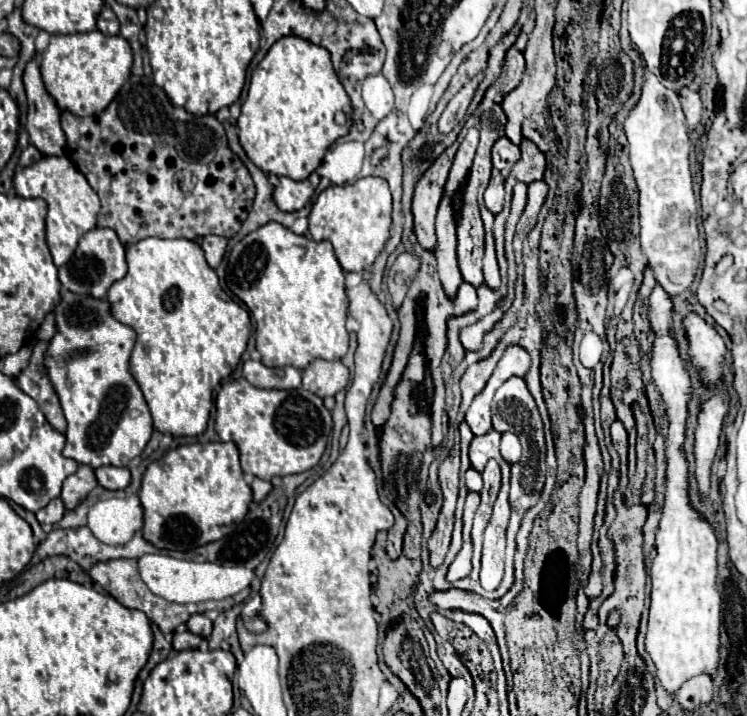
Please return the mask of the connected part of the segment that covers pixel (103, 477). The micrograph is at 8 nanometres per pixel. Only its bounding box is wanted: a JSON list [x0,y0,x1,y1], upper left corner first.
[94,466,132,490]

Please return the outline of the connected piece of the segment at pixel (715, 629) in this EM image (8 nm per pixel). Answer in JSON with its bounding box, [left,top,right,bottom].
[646,284,722,692]

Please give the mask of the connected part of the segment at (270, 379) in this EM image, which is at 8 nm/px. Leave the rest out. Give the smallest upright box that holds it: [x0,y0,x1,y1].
[242,360,302,390]

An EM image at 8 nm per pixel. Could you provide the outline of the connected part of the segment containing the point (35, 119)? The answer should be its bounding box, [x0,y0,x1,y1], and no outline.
[24,58,66,156]

